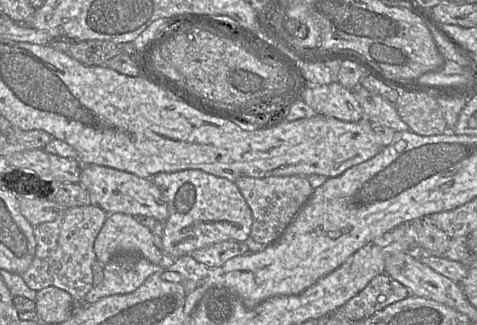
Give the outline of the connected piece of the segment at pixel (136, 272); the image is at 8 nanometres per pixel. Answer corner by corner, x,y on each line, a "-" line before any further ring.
119,254
104,265
104,278
86,295
85,303
93,304
101,298
129,294
137,290
161,266
135,254

